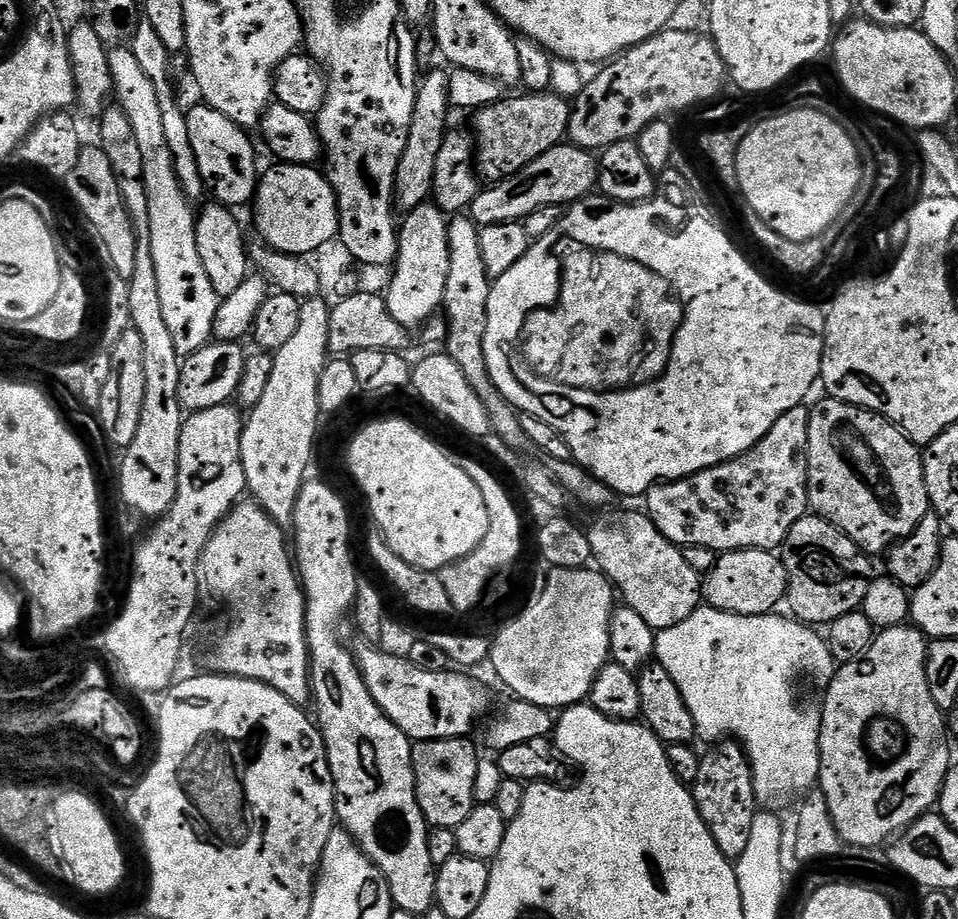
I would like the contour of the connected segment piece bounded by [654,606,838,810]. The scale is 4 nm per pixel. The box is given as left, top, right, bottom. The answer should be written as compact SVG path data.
M701 606L697 608L694 614L690 614L690 618L686 618L686 622L678 622L678 626L670 626L669 628L661 628L656 634L656 654L655 663L660 664L670 674L670 678L674 678L674 683L678 685L678 690L682 690L682 698L686 698L686 706L690 706L690 714L694 714L694 722L696 723L696 735L702 741L712 740L708 742L724 742L731 738L733 741L739 742L748 760L752 763L752 773L754 774L754 790L756 791L756 799L759 807L764 810L780 810L783 804L791 802L795 796L803 797L809 793L818 783L821 772L821 756L820 756L820 732L821 732L821 716L817 709L808 708L800 705L800 679L803 676L814 678L826 684L835 676L837 663L833 658L833 654L829 649L827 639L815 627L807 624L801 624L799 620L791 615L785 614L769 614L767 616L739 616L738 614L730 614L723 612L717 608Z

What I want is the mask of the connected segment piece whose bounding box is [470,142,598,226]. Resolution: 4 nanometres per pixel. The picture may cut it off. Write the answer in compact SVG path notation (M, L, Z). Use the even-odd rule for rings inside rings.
M561 142L546 154L530 162L521 172L485 187L474 198L470 215L477 225L505 224L507 220L523 222L534 210L551 204L571 206L584 199L597 187L598 160L587 148L577 148L571 142Z

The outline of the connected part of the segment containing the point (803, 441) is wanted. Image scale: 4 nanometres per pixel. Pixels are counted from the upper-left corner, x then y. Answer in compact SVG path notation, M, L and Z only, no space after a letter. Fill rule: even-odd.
M801 406L794 410L786 410L774 426L770 426L770 434L762 438L750 450L746 450L733 460L722 462L713 468L696 472L693 476L685 476L683 480L669 480L655 484L646 493L648 508L646 514L662 530L670 542L684 548L690 546L706 546L718 554L740 552L744 548L766 548L776 550L783 545L790 534L794 522L809 515L808 502L808 443L810 442L809 409Z

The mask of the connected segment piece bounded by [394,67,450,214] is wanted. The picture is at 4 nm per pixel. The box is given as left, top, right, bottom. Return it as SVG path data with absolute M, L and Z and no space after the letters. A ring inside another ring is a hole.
M433 67L428 77L419 81L414 102L414 114L410 126L410 138L406 142L406 150L402 162L398 164L396 175L395 207L401 213L413 212L417 206L425 203L432 195L432 183L438 166L438 154L444 145L444 136L450 130L448 124L448 77L447 71Z

